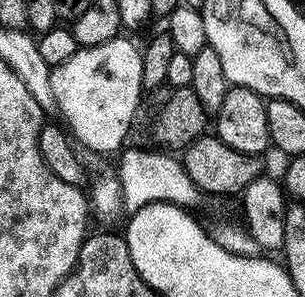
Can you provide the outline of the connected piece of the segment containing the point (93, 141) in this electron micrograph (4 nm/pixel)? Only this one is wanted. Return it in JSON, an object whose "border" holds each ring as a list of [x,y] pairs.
{"border":[[[112,41],[101,46],[82,46],[49,72],[56,110],[61,110],[66,121],[73,126],[72,134],[77,134],[93,151],[117,151],[124,145],[141,103],[141,83],[146,82],[145,60],[139,54],[139,47],[137,51],[133,43],[121,43],[116,47],[117,44]]]}

